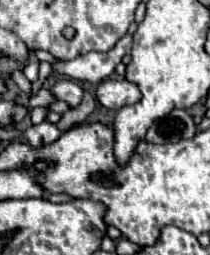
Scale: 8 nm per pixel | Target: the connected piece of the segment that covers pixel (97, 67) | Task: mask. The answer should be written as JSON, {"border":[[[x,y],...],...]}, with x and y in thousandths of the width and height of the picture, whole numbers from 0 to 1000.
{"border":[[[605,133],[514,208],[429,200],[410,216],[343,231],[343,239],[267,239],[267,247],[248,247],[248,278],[314,294],[333,310],[362,310],[362,318],[476,325],[543,286],[543,263],[619,200],[629,200],[629,137]]]}

